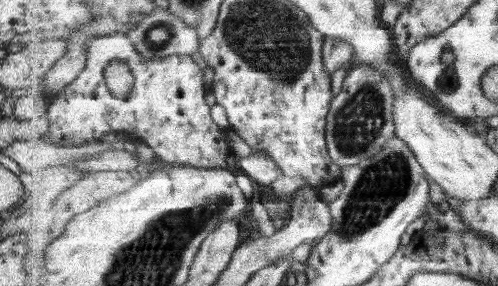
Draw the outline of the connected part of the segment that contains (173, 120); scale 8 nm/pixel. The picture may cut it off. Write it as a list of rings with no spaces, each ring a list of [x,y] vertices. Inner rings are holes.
[[[121,32],[100,36],[86,46],[89,50],[88,65],[81,71],[79,77],[66,86],[61,92],[51,96],[50,107],[44,119],[49,132],[46,137],[59,147],[69,147],[81,143],[99,141],[102,134],[110,131],[131,132],[141,139],[156,153],[158,159],[165,165],[182,165],[205,169],[226,169],[229,156],[226,132],[223,127],[213,122],[211,107],[207,104],[208,91],[201,66],[191,58],[191,55],[172,54],[166,57],[144,57],[130,40]],[[119,60],[126,63],[135,83],[129,95],[125,98],[113,96],[105,82],[105,68],[109,62]]]

